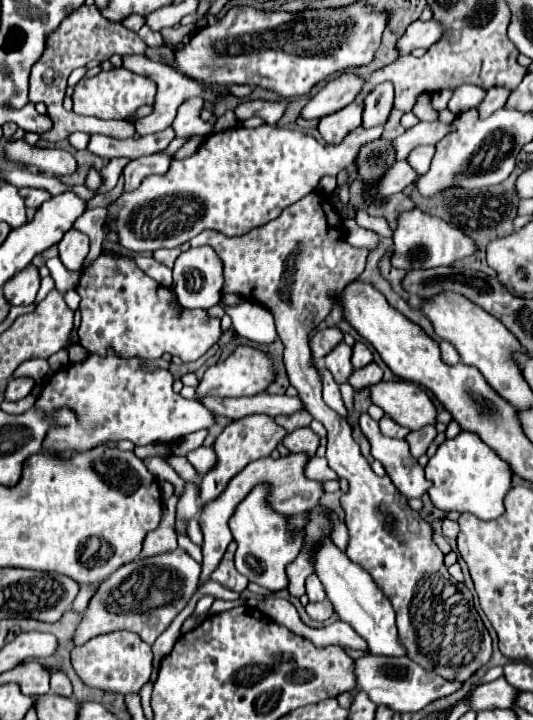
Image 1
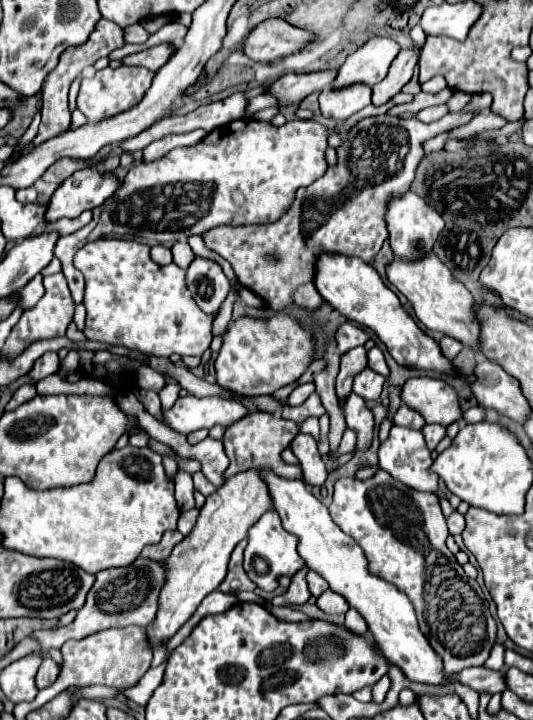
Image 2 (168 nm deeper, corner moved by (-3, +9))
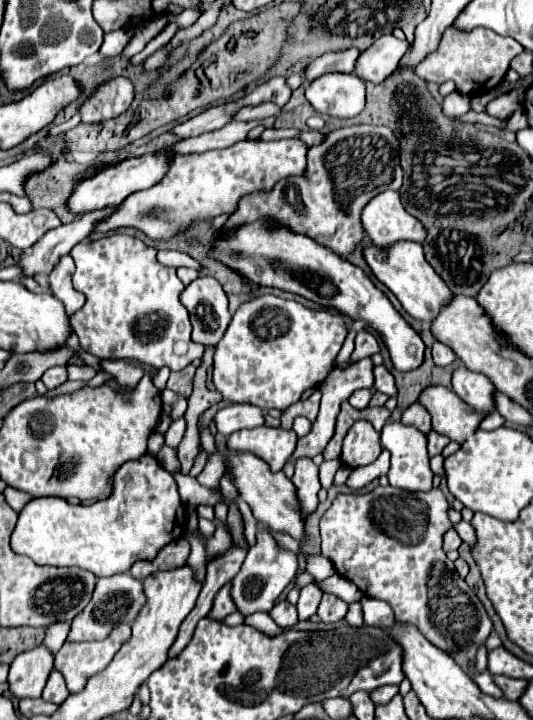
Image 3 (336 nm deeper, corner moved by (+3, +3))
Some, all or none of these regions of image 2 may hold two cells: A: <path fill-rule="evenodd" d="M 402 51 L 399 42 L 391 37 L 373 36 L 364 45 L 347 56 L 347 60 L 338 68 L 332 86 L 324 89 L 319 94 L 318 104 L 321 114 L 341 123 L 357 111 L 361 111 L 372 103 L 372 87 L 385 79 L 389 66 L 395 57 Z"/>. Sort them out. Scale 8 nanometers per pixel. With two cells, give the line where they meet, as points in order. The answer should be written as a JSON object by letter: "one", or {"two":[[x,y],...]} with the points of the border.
{"A":{"two":[[331,87],[338,88],[347,84],[364,83],[368,84],[371,88]]}}

